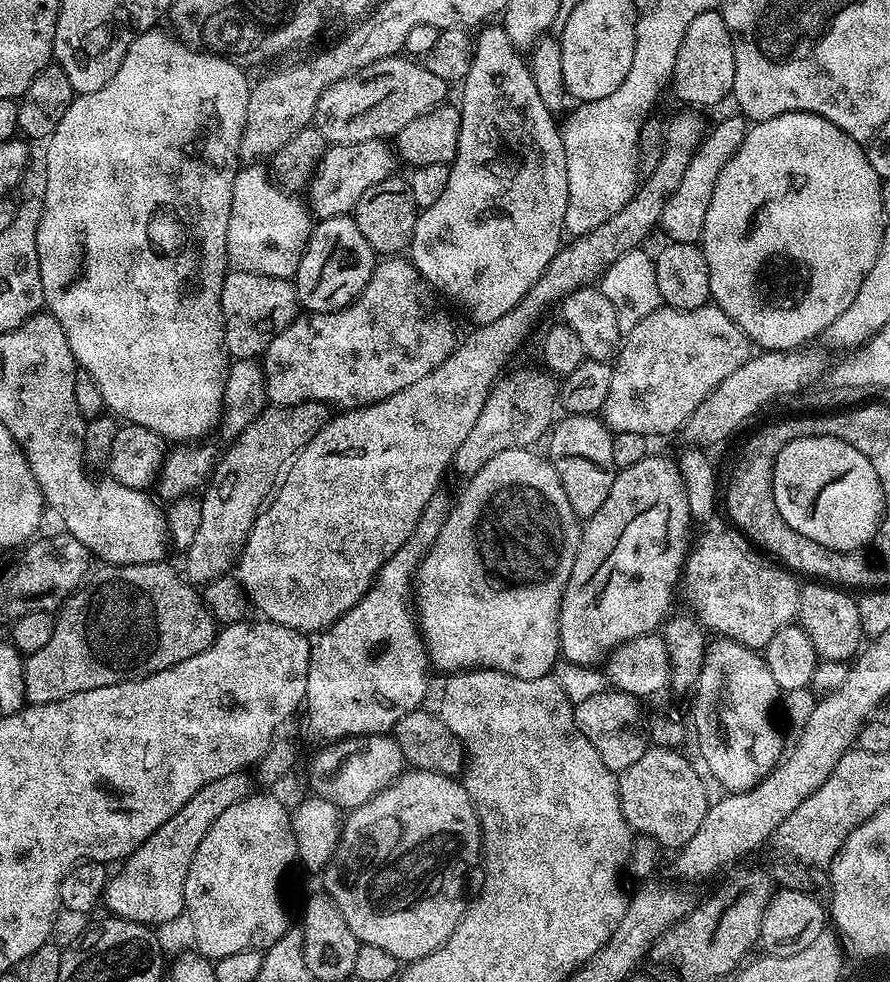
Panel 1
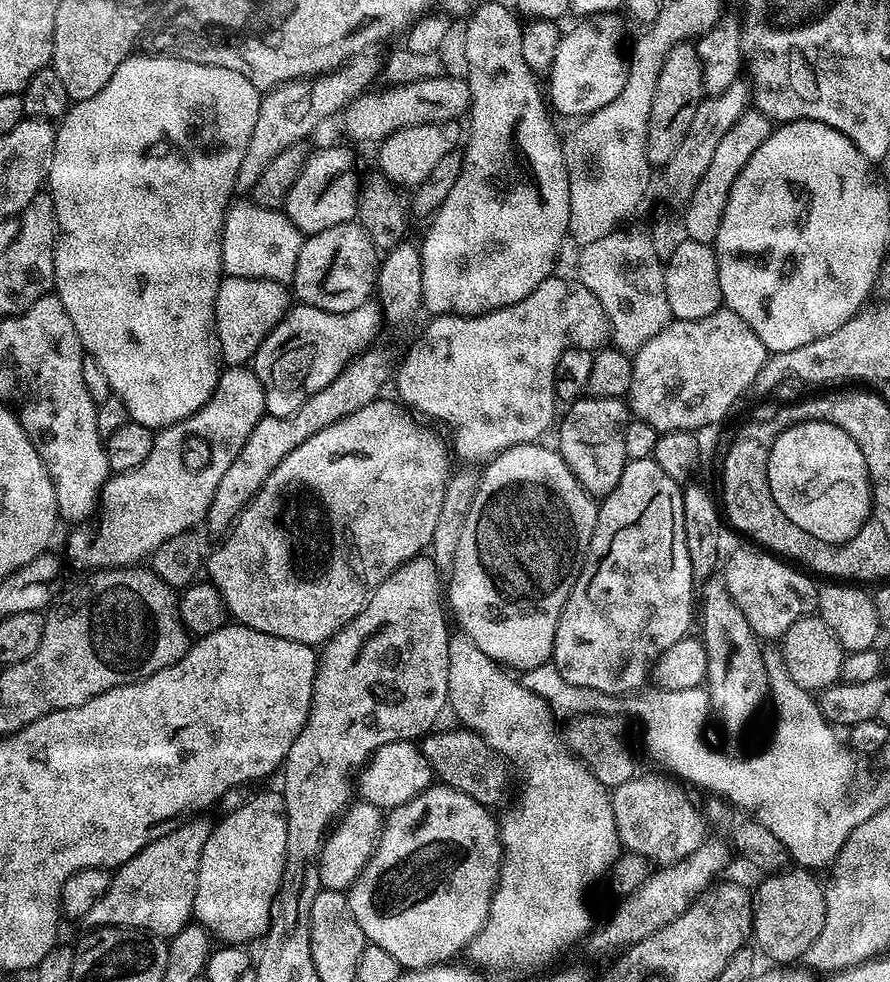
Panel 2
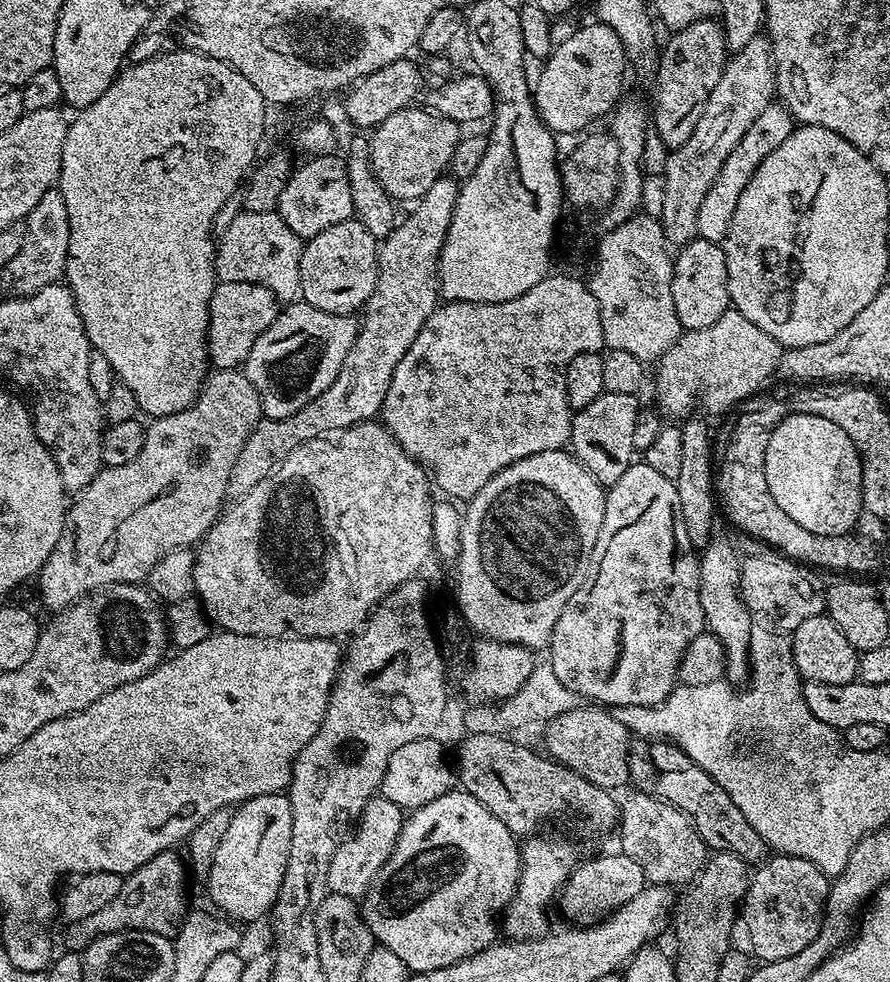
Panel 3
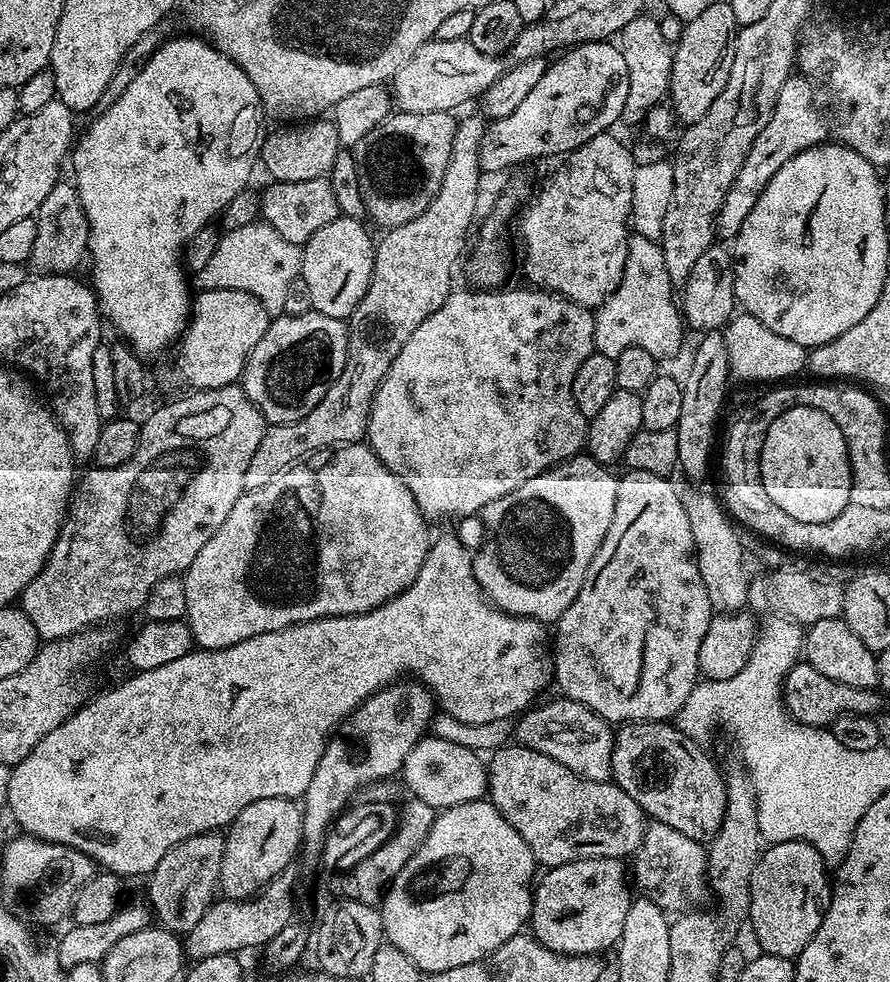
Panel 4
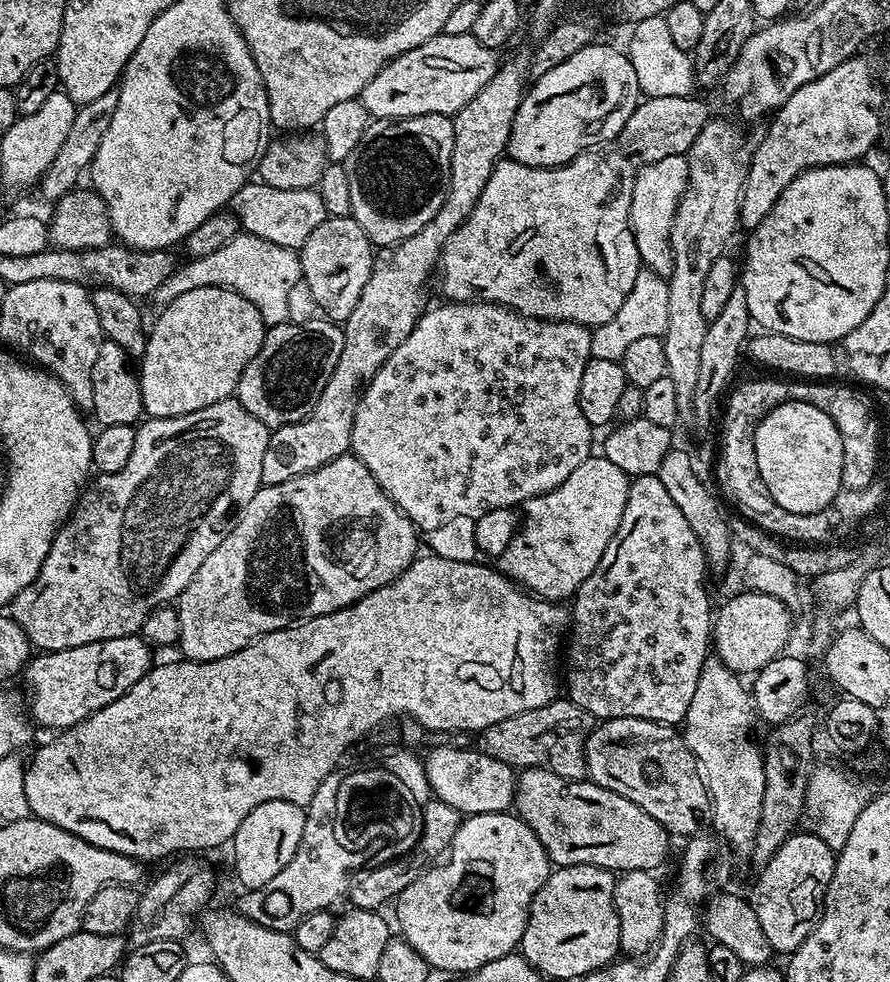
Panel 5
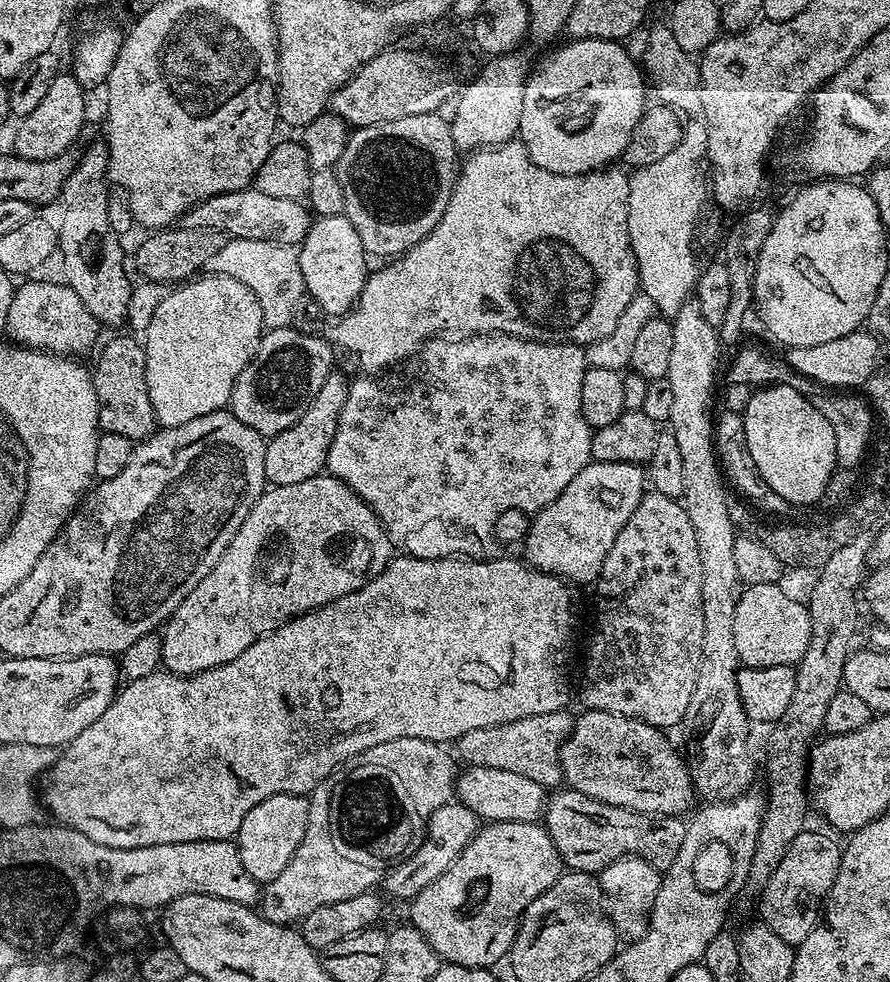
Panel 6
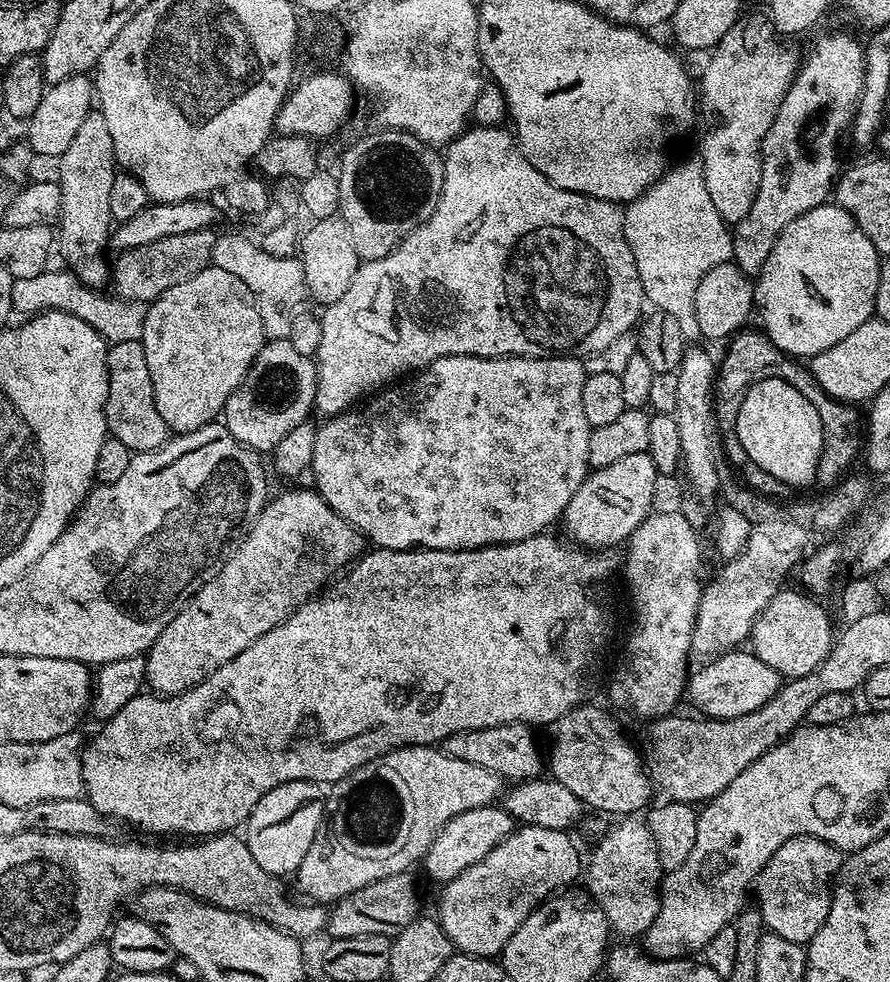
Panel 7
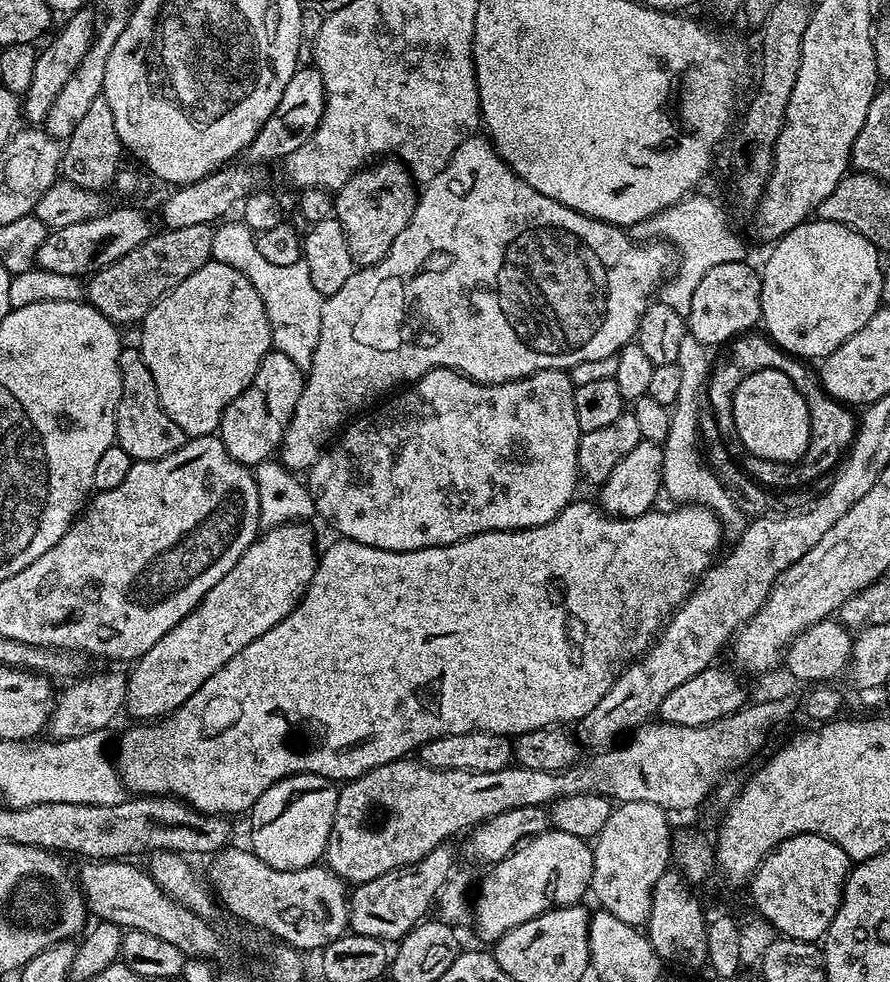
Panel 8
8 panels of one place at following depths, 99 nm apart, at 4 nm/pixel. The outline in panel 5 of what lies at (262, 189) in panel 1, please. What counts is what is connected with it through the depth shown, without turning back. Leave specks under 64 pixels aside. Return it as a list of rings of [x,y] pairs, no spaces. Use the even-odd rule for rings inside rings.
[[[241,234],[226,242],[222,250],[214,250],[214,254],[185,259],[174,274],[152,292],[150,300],[156,306],[163,306],[186,294],[186,290],[198,290],[202,286],[229,288],[242,294],[242,298],[262,314],[265,325],[271,326],[289,323],[288,303],[301,280],[300,257],[293,249],[274,246],[274,242],[266,242],[266,238]]]

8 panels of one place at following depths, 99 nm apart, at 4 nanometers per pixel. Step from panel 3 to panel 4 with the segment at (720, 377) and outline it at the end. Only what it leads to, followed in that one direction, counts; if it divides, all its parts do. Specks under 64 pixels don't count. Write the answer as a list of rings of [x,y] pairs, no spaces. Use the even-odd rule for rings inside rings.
[[[747,314],[733,315],[723,329],[722,335],[728,347],[728,363],[733,377],[740,380],[772,380],[768,382],[784,382],[796,378],[805,371],[809,349],[798,342],[790,342],[790,338],[782,338],[782,334],[774,334],[758,318]]]

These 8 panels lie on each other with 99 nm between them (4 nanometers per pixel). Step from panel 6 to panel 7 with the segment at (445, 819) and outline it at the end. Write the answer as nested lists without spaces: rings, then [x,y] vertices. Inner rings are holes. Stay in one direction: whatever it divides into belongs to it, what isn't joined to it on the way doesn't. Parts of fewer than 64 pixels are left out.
[[[495,803],[487,804],[474,810],[466,810],[466,814],[458,814],[446,822],[443,830],[436,835],[430,850],[424,856],[422,869],[432,880],[437,880],[440,886],[449,884],[462,870],[474,866],[474,862],[480,862],[498,846],[514,830],[514,821],[512,816],[503,806],[497,806]]]

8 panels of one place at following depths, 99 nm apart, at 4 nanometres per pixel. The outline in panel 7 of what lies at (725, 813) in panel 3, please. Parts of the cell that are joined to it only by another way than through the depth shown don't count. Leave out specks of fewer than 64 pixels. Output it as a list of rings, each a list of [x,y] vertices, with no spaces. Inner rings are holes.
[[[587,702],[581,703],[579,706],[572,708],[566,713],[560,720],[556,721],[554,724],[547,725],[546,732],[548,732],[548,748],[546,744],[546,768],[550,773],[551,779],[562,782],[562,786],[566,786],[566,790],[570,790],[579,799],[581,805],[587,806],[588,804],[592,808],[597,808],[600,812],[620,812],[616,814],[636,814],[636,812],[641,808],[641,810],[647,809],[649,807],[652,792],[654,793],[654,784],[650,779],[650,773],[646,767],[645,761],[642,759],[641,753],[638,748],[628,741],[628,736],[626,733],[620,729],[620,724],[611,716],[608,712],[603,712],[600,708],[595,708],[592,704],[587,704]]]

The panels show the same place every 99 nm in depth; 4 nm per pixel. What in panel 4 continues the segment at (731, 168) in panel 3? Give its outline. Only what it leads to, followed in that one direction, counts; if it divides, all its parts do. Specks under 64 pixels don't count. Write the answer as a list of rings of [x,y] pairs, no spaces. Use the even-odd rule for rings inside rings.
[[[793,74],[782,86],[778,94],[778,102],[774,106],[774,114],[770,114],[770,122],[762,126],[762,134],[754,138],[754,146],[750,146],[750,154],[738,170],[738,176],[726,190],[726,198],[722,198],[722,206],[716,215],[715,235],[724,239],[724,242],[735,240],[738,230],[742,230],[742,222],[746,222],[746,214],[758,202],[758,194],[766,190],[766,182],[794,158],[802,150],[812,148],[815,144],[823,144],[829,139],[830,124],[824,121],[822,113],[816,109],[816,100],[812,97],[813,81],[803,74]],[[829,132],[829,136],[828,136]]]

